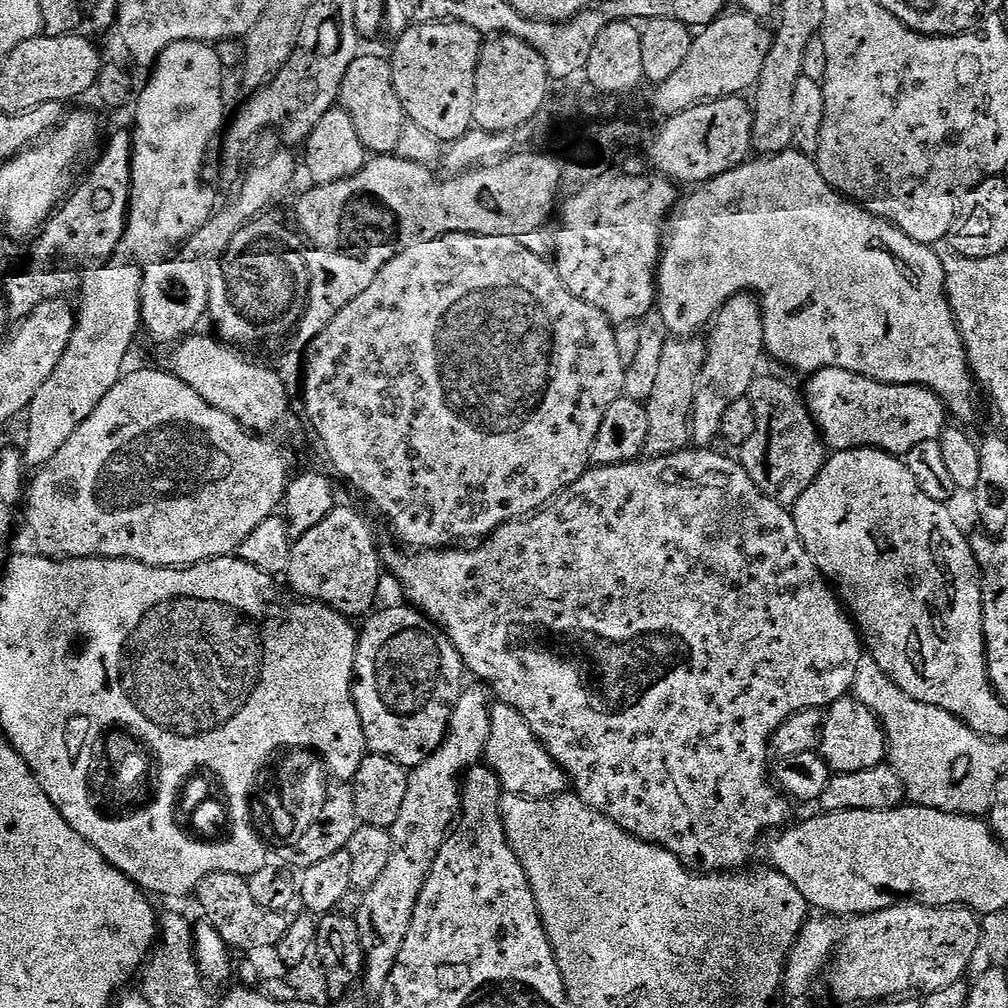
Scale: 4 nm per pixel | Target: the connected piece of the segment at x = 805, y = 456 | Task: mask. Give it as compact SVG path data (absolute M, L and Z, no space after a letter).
M757 375L750 387L755 410L768 419L768 437L764 440L764 464L768 467L768 480L780 488L803 490L824 469L826 441L820 435L801 389L791 388L780 376Z

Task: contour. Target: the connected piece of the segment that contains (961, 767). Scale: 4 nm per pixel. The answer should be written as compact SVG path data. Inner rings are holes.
M876 666L861 667L858 674L855 699L869 705L883 722L888 738L887 759L902 778L909 803L922 808L943 807L950 790L960 784L978 794L996 786L1001 771L1000 752L988 748L988 738L967 728L949 709L913 699ZM960 760L972 760L972 764L960 764ZM976 776L988 776L988 780L976 780Z

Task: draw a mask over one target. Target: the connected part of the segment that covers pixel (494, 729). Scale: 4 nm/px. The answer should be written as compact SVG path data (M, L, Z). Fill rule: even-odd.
M508 702L493 703L486 762L499 777L501 789L505 793L512 792L515 797L529 798L554 798L567 793L570 788L569 777L551 754L553 755L538 739L533 725L524 719L519 707Z

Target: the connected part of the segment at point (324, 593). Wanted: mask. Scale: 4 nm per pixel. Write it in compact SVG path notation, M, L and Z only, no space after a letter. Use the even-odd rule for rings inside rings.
M337 506L332 512L326 514L321 520L318 520L316 524L305 527L304 533L298 536L298 539L293 543L292 553L288 559L286 565L286 573L288 572L288 580L292 583L292 588L296 592L301 592L301 597L309 598L311 601L319 602L329 608L335 608L337 612L345 614L353 614L352 612L364 612L372 603L376 600L376 591L380 588L380 552L376 549L376 536L372 533L372 528L368 525L368 520L360 512L355 512L352 508L343 508L343 506Z

